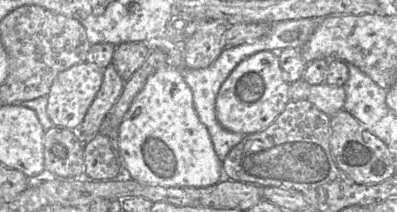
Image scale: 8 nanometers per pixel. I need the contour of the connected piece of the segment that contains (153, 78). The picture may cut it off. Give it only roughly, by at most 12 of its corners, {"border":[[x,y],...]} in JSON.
{"border":[[180,69],[149,76],[119,126],[122,173],[208,187],[224,177]]}

